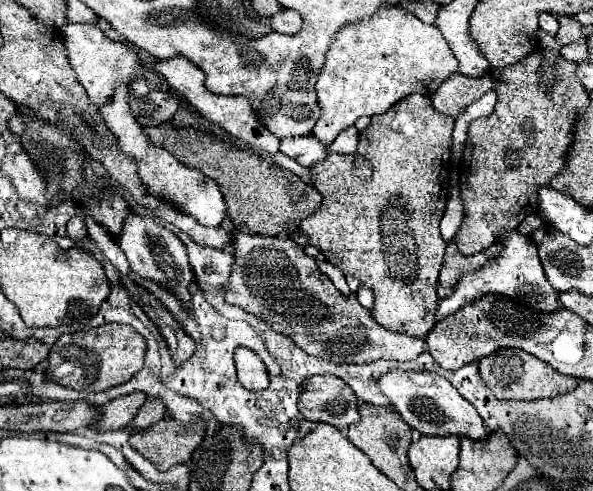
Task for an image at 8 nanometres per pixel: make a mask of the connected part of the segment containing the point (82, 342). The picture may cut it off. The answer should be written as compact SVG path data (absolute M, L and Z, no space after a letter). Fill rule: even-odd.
M109 323L89 331L65 333L49 351L49 381L59 381L61 385L85 389L85 391L103 391L113 385L125 383L133 373L143 369L145 361L145 337L129 329L129 325Z

